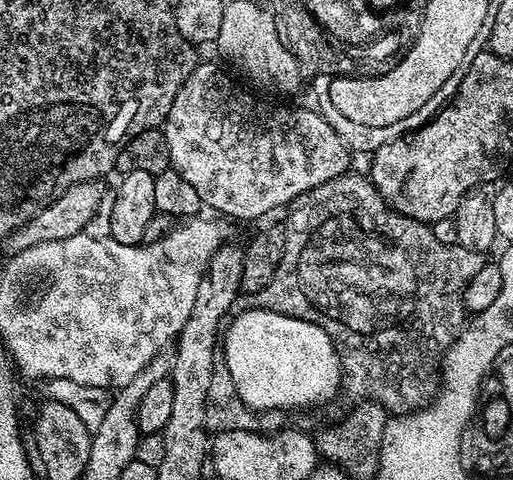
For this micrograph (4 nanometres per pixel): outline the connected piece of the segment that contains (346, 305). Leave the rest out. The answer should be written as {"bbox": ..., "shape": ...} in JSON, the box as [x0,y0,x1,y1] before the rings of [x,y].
{"bbox":[249,171,485,414],"shape":[[[348,171],[337,179],[329,179],[305,191],[293,202],[289,209],[291,214],[287,217],[287,229],[285,228],[283,264],[277,271],[277,275],[273,275],[269,287],[250,294],[249,301],[256,309],[271,309],[274,313],[283,314],[284,317],[296,317],[305,319],[309,325],[320,325],[331,336],[339,351],[339,361],[343,364],[346,384],[348,386],[351,384],[353,392],[360,393],[358,395],[360,398],[383,405],[388,414],[416,413],[418,409],[427,408],[439,394],[443,356],[447,354],[447,348],[462,333],[463,326],[469,317],[467,308],[463,306],[463,293],[467,290],[467,285],[473,279],[473,275],[481,271],[485,257],[482,253],[471,253],[458,243],[454,245],[439,243],[433,235],[430,224],[401,215],[396,209],[391,208],[386,199],[375,190],[375,184],[372,183],[370,176],[363,174],[362,177],[361,174],[355,172]]]}

